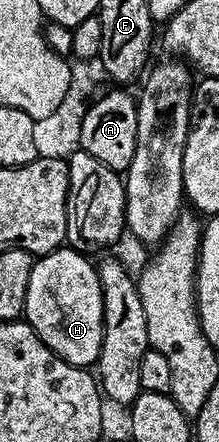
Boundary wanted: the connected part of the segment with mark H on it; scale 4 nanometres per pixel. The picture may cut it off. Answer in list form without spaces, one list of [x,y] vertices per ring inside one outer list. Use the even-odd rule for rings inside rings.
[[[61,247],[53,253],[37,256],[30,271],[30,287],[26,287],[26,303],[24,304],[23,320],[36,332],[38,339],[61,357],[66,363],[81,367],[95,366],[102,351],[102,287],[93,264],[79,249]]]

